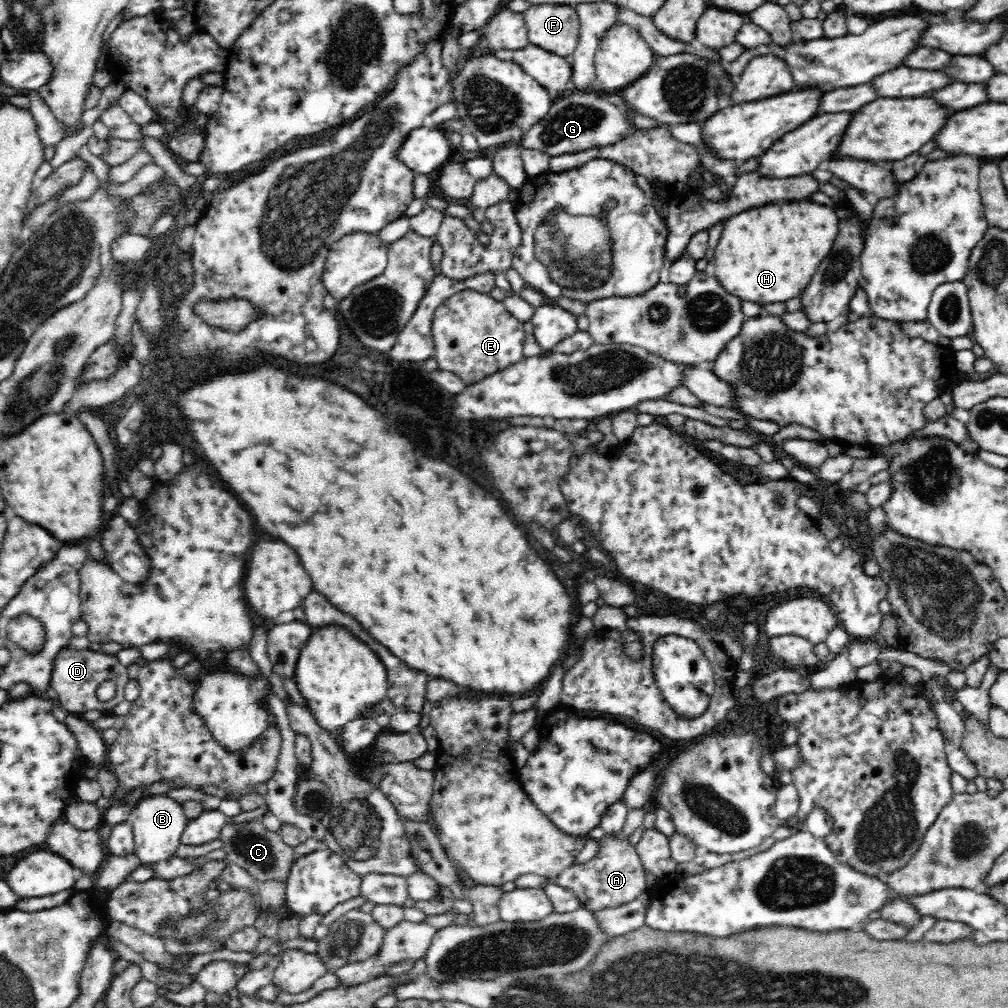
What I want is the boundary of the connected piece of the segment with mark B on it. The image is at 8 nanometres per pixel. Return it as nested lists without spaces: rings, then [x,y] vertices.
[[[154,795],[142,799],[133,809],[127,822],[132,827],[134,854],[142,865],[158,864],[170,860],[181,843],[181,834],[189,820],[180,804],[167,795]]]

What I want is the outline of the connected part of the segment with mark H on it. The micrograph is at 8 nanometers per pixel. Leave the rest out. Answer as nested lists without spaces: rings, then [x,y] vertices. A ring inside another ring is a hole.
[[[774,202],[762,208],[752,208],[750,212],[742,211],[724,220],[724,228],[716,246],[717,282],[732,296],[742,301],[759,303],[760,306],[770,302],[786,302],[802,294],[802,290],[810,284],[814,272],[820,262],[832,248],[832,240],[836,238],[838,216],[832,208],[810,202]]]

